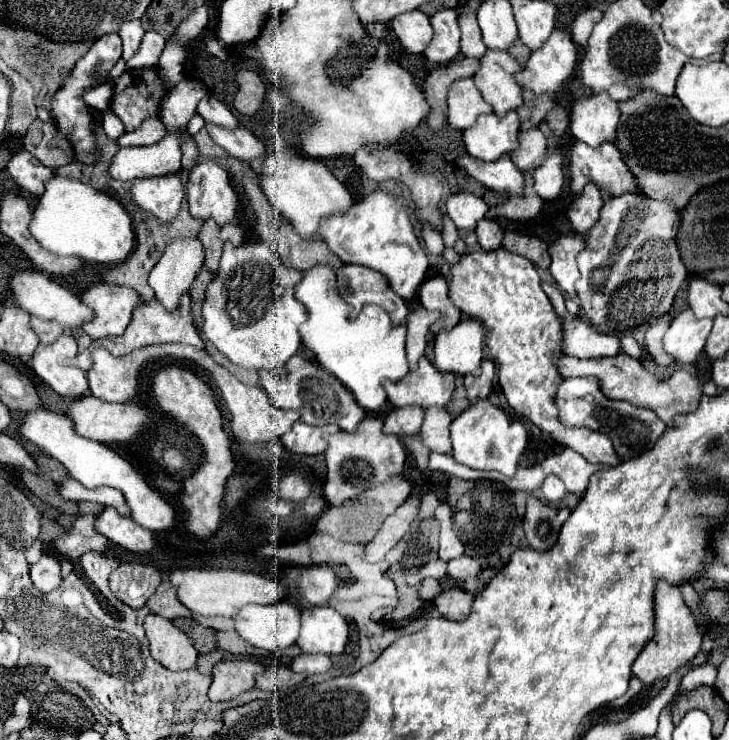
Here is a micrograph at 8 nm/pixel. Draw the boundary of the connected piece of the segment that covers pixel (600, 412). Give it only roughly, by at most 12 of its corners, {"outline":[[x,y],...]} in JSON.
{"outline":[[597,378],[557,390],[563,424],[607,434],[623,460],[665,430],[653,410],[617,402]]}

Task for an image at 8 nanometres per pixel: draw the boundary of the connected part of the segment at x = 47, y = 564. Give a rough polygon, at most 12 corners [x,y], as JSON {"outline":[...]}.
{"outline":[[43,554],[31,564],[31,582],[39,592],[61,584],[59,562]]}

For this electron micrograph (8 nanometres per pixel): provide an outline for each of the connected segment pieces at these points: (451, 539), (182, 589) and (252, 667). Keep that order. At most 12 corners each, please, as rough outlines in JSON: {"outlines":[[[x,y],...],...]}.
{"outlines":[[[441,504],[435,518],[441,522],[441,560],[459,558],[465,542],[453,528],[449,504]],[[185,568],[167,574],[199,616],[231,618],[271,604],[283,588],[239,570]],[[253,660],[213,668],[211,700],[233,700],[265,668]]]}

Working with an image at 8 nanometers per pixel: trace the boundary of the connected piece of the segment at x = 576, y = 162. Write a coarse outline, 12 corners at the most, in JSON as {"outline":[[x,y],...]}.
{"outline":[[615,144],[569,150],[573,194],[593,180],[601,192],[639,192]]}

